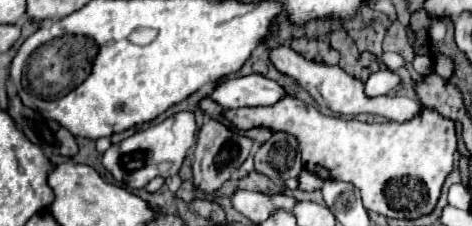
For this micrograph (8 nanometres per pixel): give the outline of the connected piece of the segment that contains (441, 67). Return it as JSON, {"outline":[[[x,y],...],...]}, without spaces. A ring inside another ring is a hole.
{"outline":[[[437,53],[437,57],[435,57],[435,69],[433,69],[433,71],[435,71],[437,75],[449,79],[449,77],[453,75],[453,61],[451,61],[447,55]]]}

